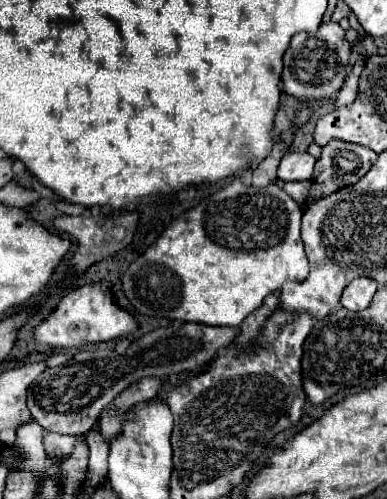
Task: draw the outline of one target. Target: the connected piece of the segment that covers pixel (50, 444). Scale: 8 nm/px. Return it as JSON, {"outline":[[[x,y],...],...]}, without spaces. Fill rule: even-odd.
{"outline":[[[51,432],[45,434],[45,450],[47,450],[47,456],[51,458],[55,458],[55,454],[71,456],[73,444],[75,444],[75,438],[71,436],[61,436],[61,434],[51,434]]]}

